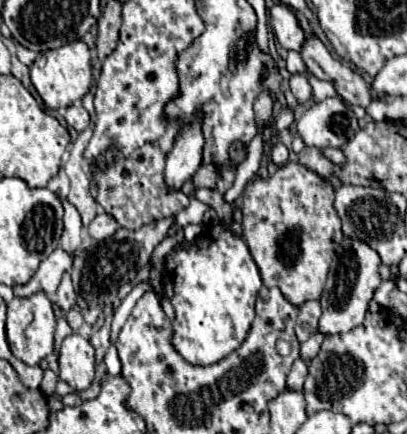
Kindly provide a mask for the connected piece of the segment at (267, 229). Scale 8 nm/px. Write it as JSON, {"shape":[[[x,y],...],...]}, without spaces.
{"shape":[[[288,162],[280,166],[274,176],[266,180],[254,180],[246,186],[242,216],[244,216],[242,218],[244,240],[260,270],[264,286],[280,288],[284,298],[294,306],[300,306],[308,300],[320,300],[330,262],[336,254],[336,248],[342,242],[338,214],[334,214],[334,188],[330,186],[330,182],[318,178],[318,174],[306,170],[302,164]]]}

